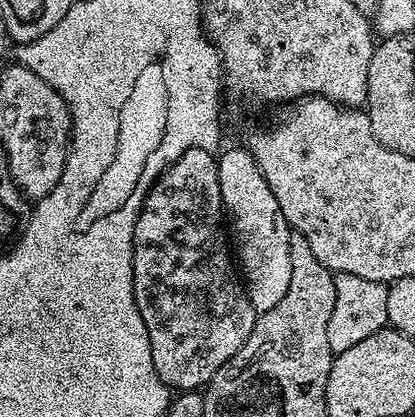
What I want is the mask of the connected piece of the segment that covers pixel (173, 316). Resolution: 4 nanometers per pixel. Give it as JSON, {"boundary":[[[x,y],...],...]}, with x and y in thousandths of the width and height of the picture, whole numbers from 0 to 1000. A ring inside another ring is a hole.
{"boundary":[[[453,357],[417,396],[407,396],[386,427],[359,444],[347,465],[347,494],[337,499],[333,525],[323,535],[323,573],[318,576],[318,667],[323,669],[323,717],[333,727],[333,746],[342,755],[342,775],[352,775],[352,794],[361,803],[361,851],[371,851],[371,890],[393,909],[414,938],[472,938],[499,926],[508,909],[564,849],[593,823],[602,794],[612,794],[612,775],[622,758],[617,739],[602,727],[598,700],[588,695],[571,638],[564,633],[564,607],[554,595],[554,568],[545,556],[545,513],[535,468],[525,448],[525,384],[506,357]]]}

